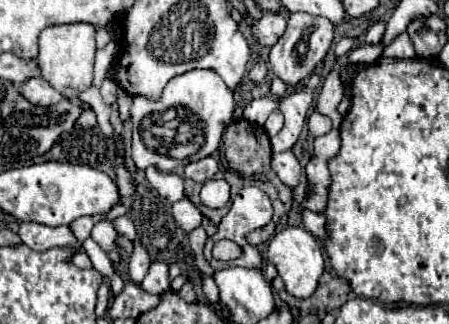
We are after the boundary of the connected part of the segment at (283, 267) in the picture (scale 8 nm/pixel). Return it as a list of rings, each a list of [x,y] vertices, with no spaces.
[[[288,226],[278,234],[274,234],[274,238],[268,244],[268,262],[276,266],[278,276],[286,286],[286,292],[292,294],[294,298],[310,298],[318,288],[318,280],[324,272],[322,246],[308,230],[296,228],[296,226]]]

